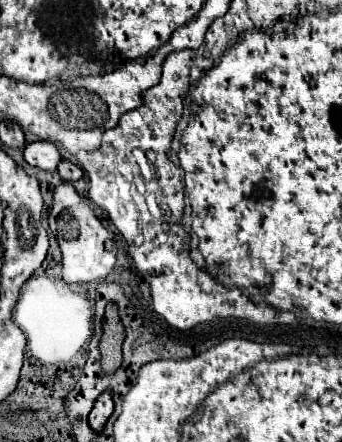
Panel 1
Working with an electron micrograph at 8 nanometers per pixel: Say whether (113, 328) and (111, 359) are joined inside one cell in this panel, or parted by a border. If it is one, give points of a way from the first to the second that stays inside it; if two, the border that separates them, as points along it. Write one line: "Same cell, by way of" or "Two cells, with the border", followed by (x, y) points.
Same cell, by way of (111, 344)

